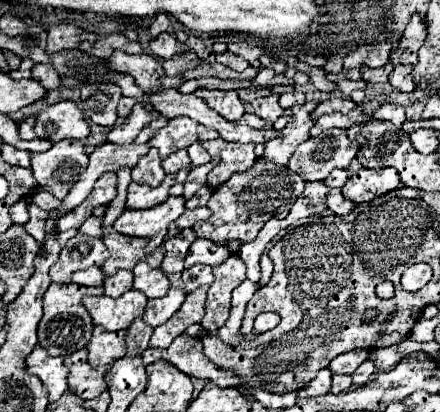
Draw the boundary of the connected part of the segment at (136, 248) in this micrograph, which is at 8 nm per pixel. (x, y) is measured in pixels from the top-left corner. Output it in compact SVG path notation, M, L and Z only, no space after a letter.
M123 167L117 173L119 185L117 185L117 197L113 199L111 209L107 209L103 217L103 243L109 251L109 259L101 265L101 271L105 275L113 275L119 269L133 269L139 261L147 261L151 267L159 267L163 259L163 247L157 247L151 253L145 253L145 239L139 237L123 237L121 233L113 231L113 223L125 211L125 195L127 195L127 185L131 183L131 169Z

